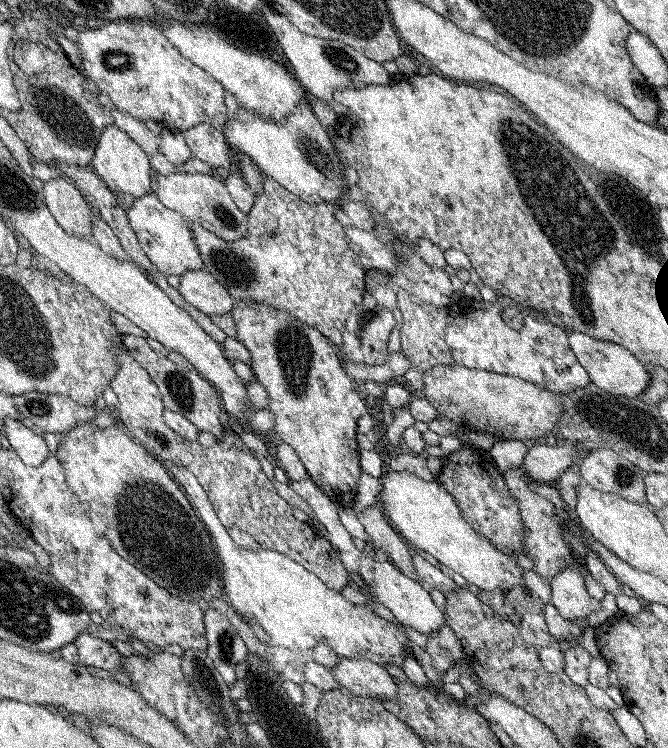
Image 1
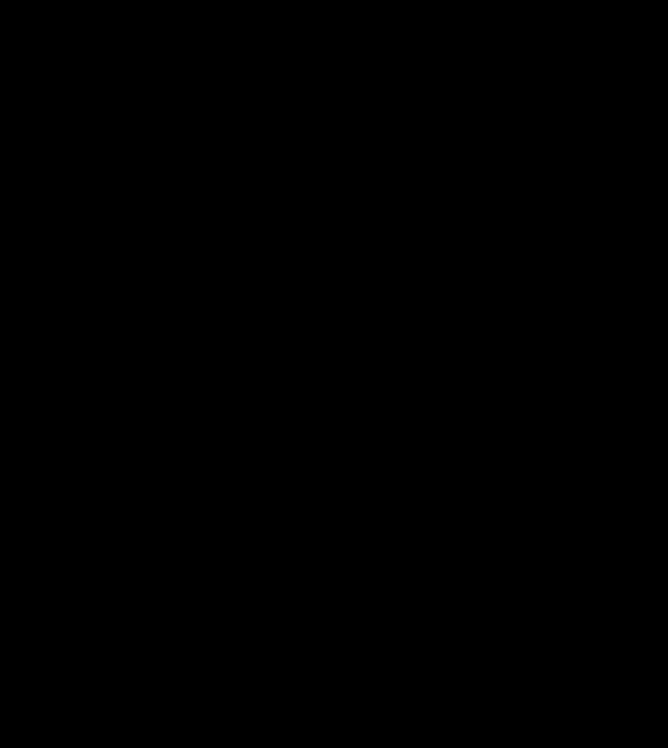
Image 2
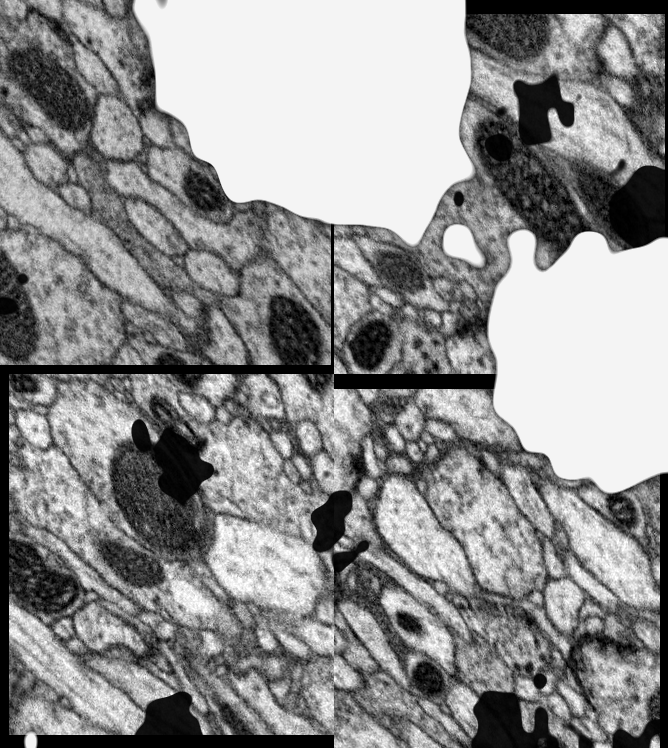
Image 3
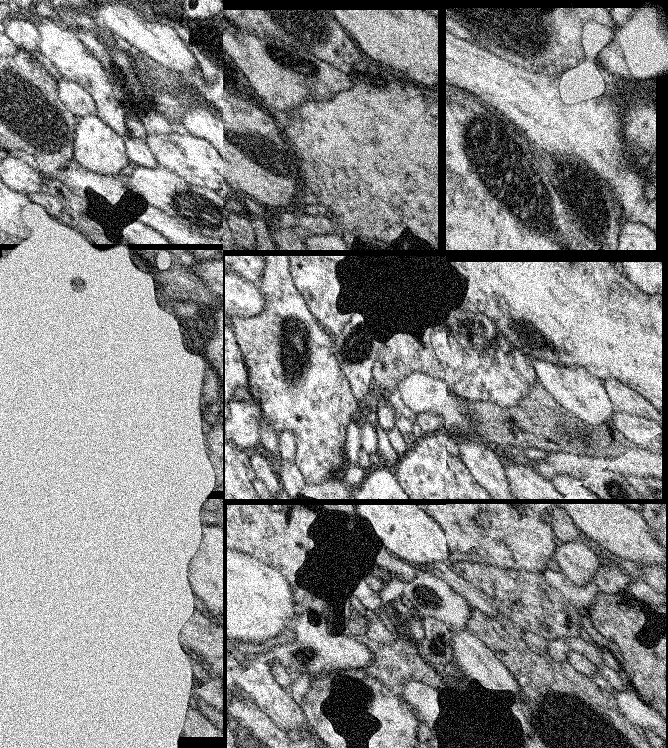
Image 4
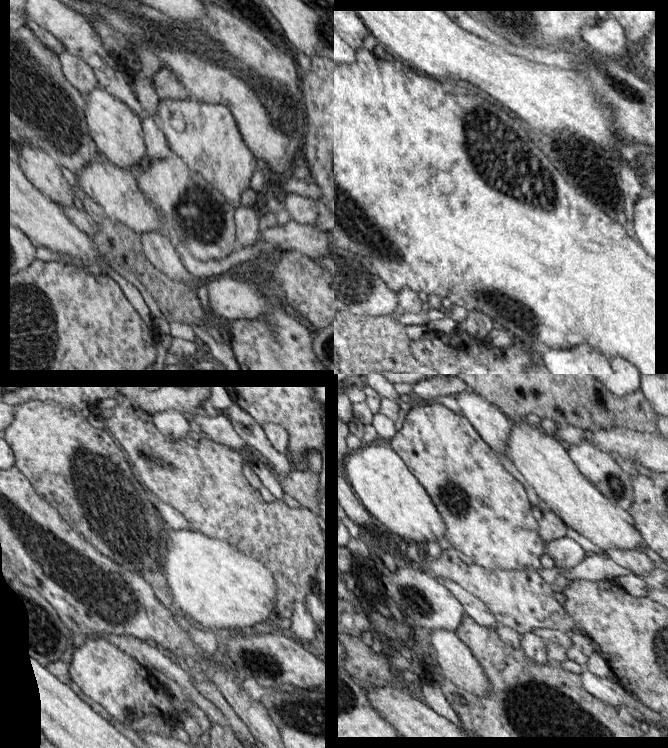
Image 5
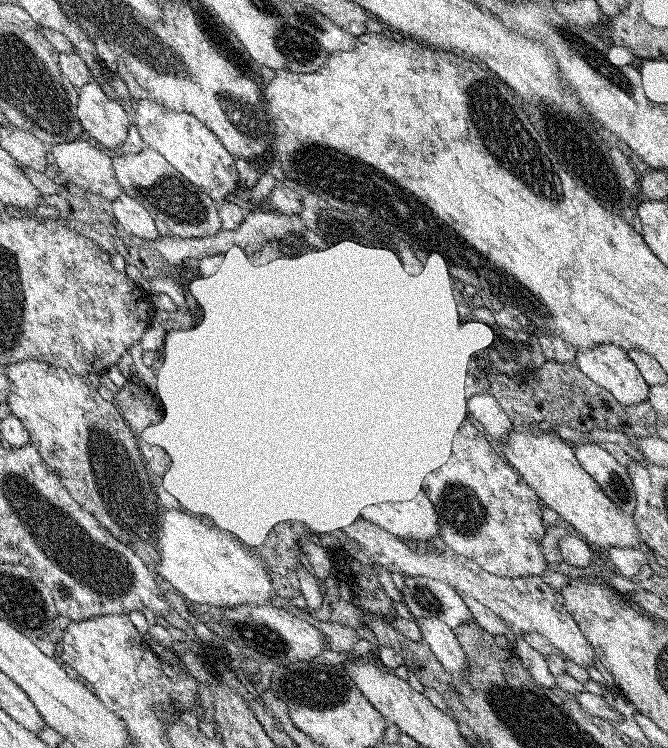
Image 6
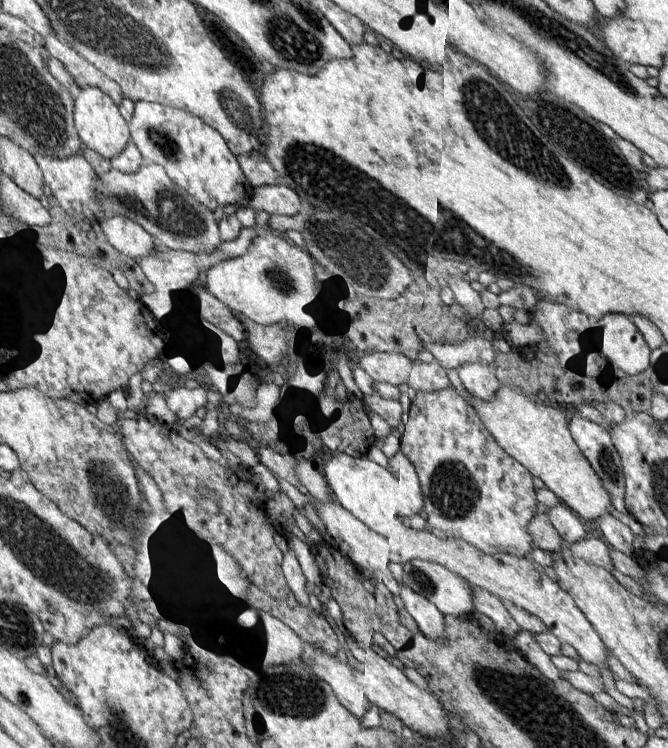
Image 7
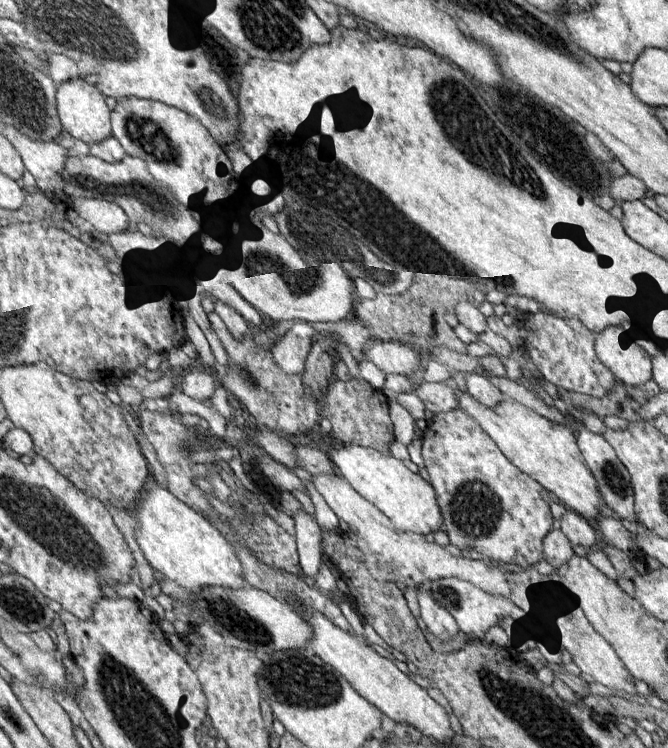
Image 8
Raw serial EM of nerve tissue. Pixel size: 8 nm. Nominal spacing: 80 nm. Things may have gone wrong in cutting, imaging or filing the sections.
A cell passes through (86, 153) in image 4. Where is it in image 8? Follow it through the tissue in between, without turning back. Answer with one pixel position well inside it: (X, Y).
(86, 117)

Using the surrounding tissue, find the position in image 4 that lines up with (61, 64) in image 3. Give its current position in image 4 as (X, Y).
(45, 97)

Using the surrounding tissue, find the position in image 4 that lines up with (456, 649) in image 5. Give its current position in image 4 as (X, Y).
(466, 640)

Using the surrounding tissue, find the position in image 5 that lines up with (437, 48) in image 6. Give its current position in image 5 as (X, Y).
(423, 68)

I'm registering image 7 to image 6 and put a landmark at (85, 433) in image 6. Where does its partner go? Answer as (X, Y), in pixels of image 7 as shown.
(80, 458)

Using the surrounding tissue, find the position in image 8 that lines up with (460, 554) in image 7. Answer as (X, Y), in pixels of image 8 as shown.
(483, 572)

